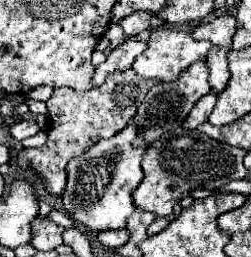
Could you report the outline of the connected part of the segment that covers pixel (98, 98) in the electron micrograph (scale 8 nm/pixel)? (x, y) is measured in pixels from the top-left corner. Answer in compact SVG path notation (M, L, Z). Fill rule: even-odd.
M124 70L110 74L100 88L92 88L86 92L74 92L70 88L54 88L50 100L46 102L50 110L50 130L48 130L50 138L40 148L28 148L20 152L18 156L20 166L28 170L30 164L30 170L34 170L44 178L50 194L60 196L66 186L68 160L82 156L82 152L86 152L100 138L108 138L120 132L136 114L138 104L142 104L152 84L154 80L146 80L138 76L134 70Z

